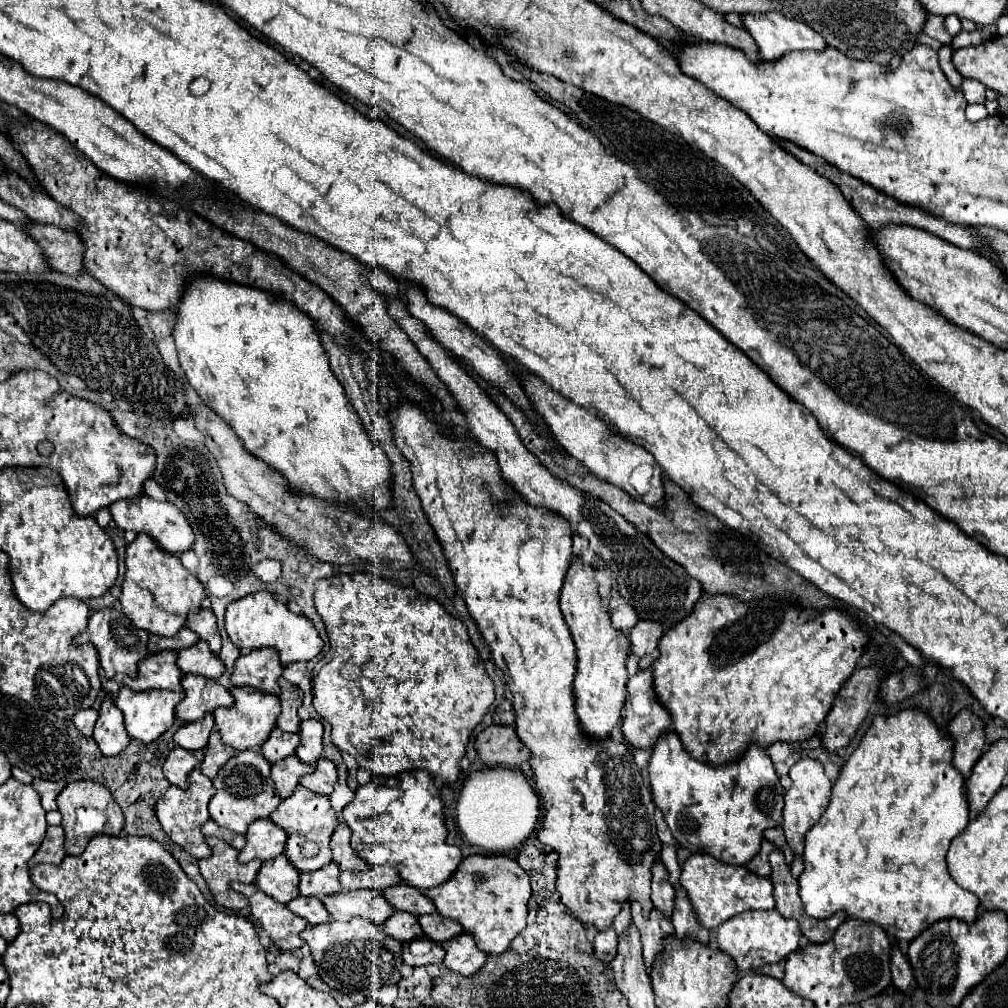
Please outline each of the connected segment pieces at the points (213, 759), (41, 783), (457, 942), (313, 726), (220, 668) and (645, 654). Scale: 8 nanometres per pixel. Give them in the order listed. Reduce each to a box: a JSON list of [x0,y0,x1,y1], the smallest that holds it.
[[200,730,234,778],[32,778,66,812],[442,932,486,976],[296,718,324,764],[176,640,224,680],[630,620,662,668]]

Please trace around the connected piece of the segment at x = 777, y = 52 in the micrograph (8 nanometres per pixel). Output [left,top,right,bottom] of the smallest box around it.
[742,12,826,62]

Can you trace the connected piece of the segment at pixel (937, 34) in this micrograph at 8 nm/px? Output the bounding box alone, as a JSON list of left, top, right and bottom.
[922,14,952,44]

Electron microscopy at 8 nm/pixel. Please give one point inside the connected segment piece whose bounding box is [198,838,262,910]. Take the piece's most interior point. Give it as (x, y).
(222, 867)

